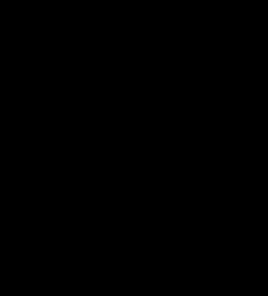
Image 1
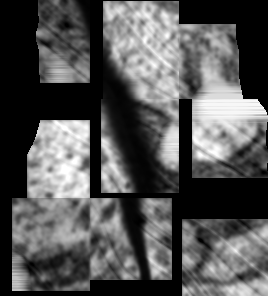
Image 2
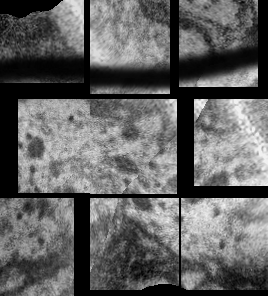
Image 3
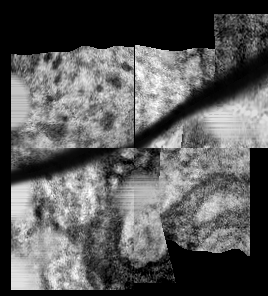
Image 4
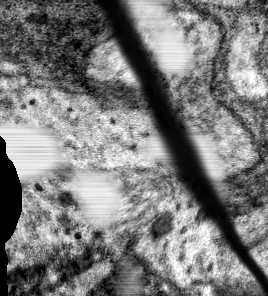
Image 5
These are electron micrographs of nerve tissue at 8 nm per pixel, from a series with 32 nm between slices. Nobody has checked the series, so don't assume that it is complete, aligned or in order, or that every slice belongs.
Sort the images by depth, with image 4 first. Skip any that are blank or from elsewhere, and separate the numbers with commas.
4, 2, 5, 3

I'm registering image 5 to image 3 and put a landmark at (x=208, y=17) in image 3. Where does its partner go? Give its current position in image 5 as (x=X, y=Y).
(x=224, y=3)

